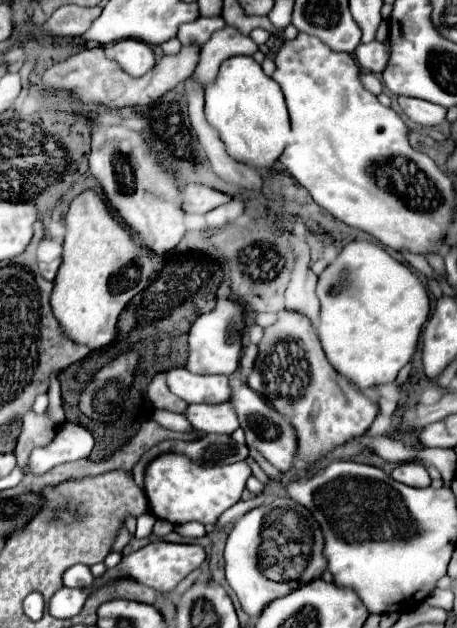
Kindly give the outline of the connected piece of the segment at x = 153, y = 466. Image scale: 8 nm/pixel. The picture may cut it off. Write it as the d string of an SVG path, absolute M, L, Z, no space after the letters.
M164 454L148 464L144 484L150 510L156 518L168 520L172 524L200 522L204 526L216 526L222 512L240 500L250 474L252 470L244 460L228 466L204 468L182 454Z

